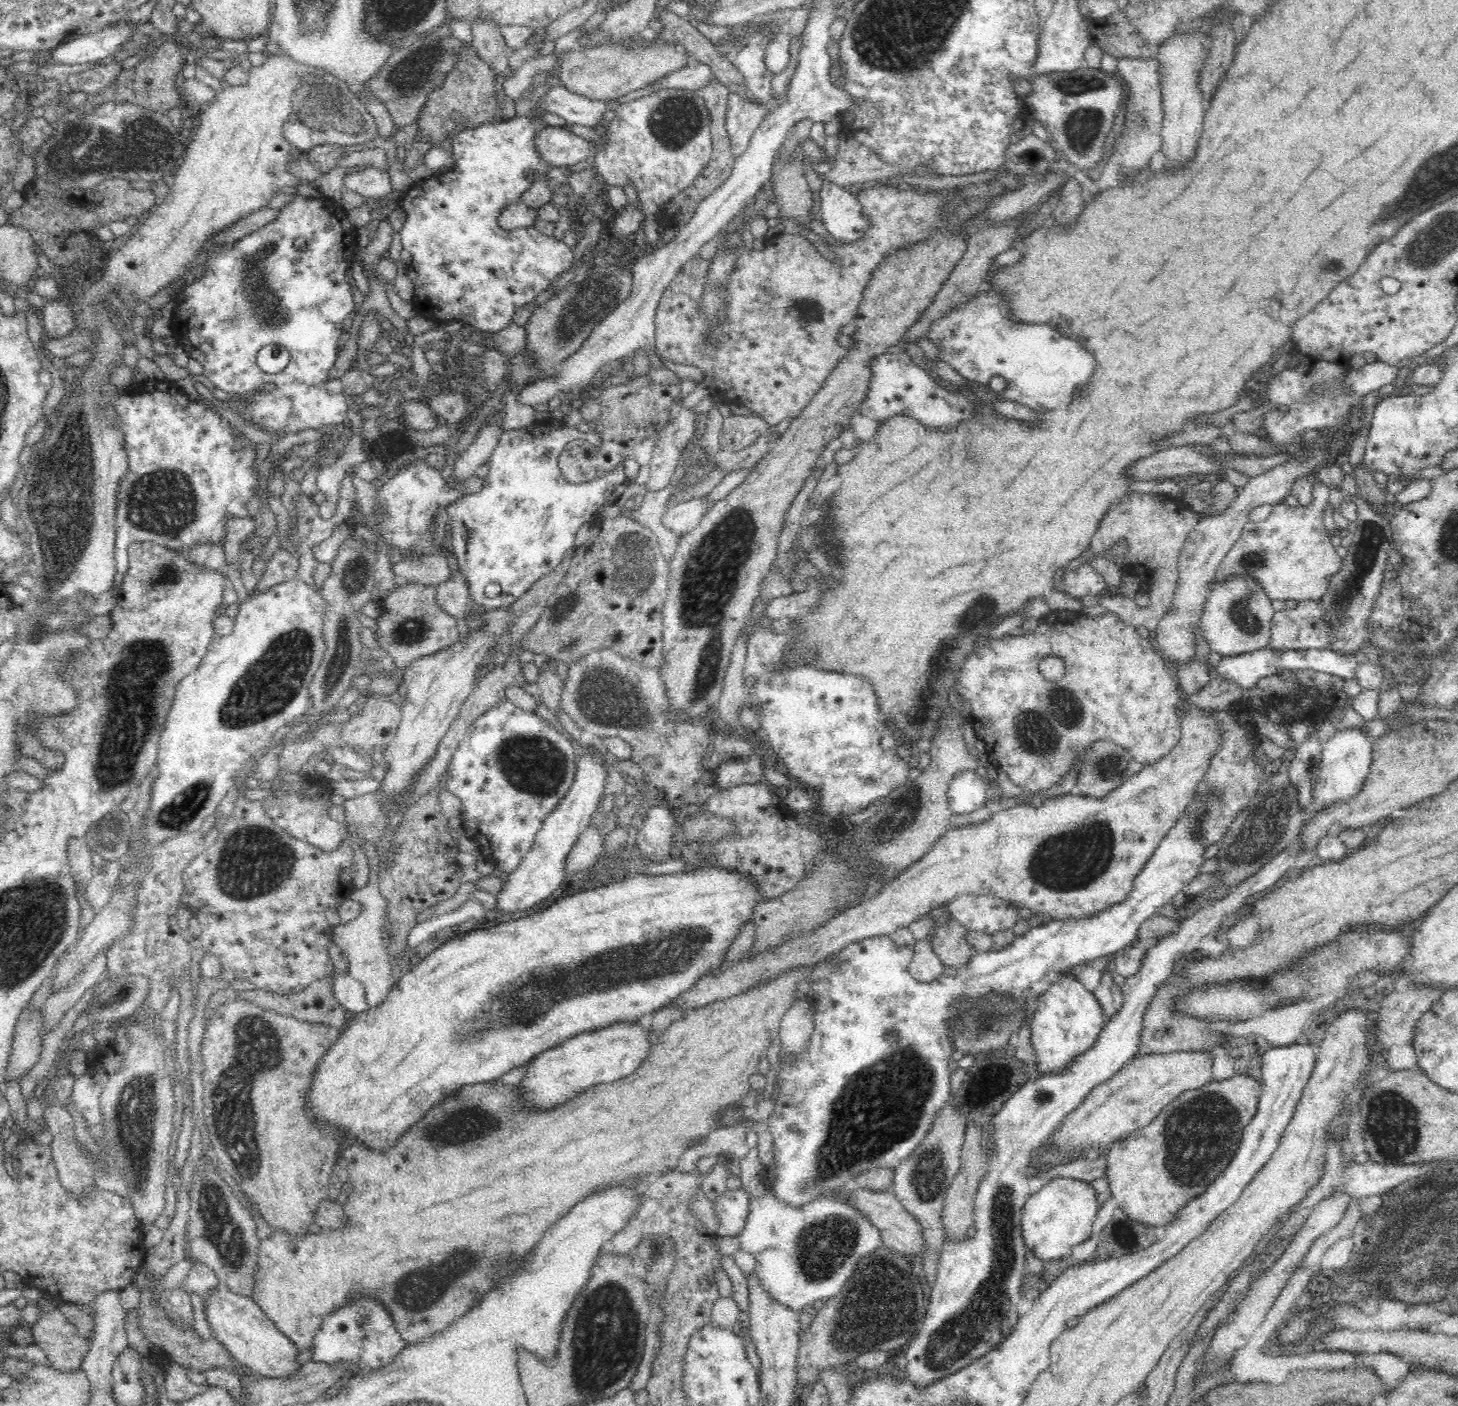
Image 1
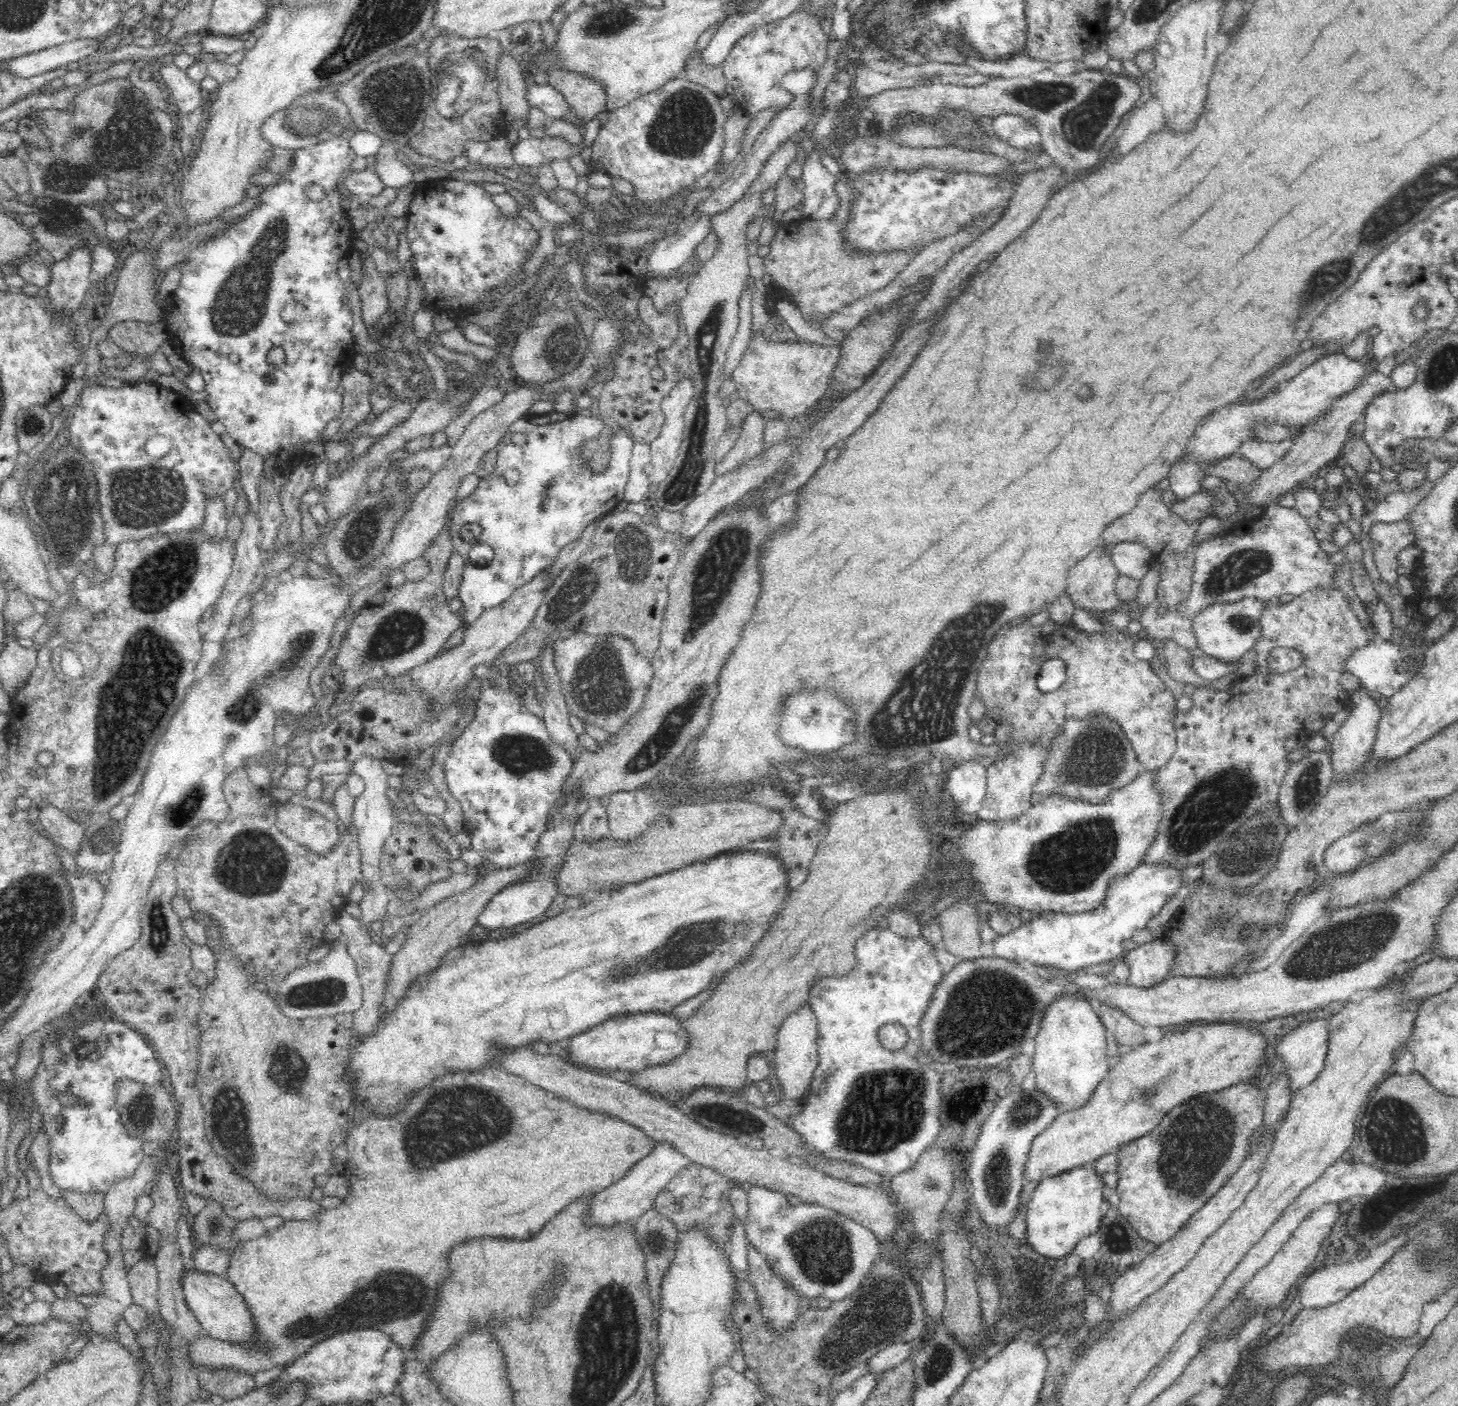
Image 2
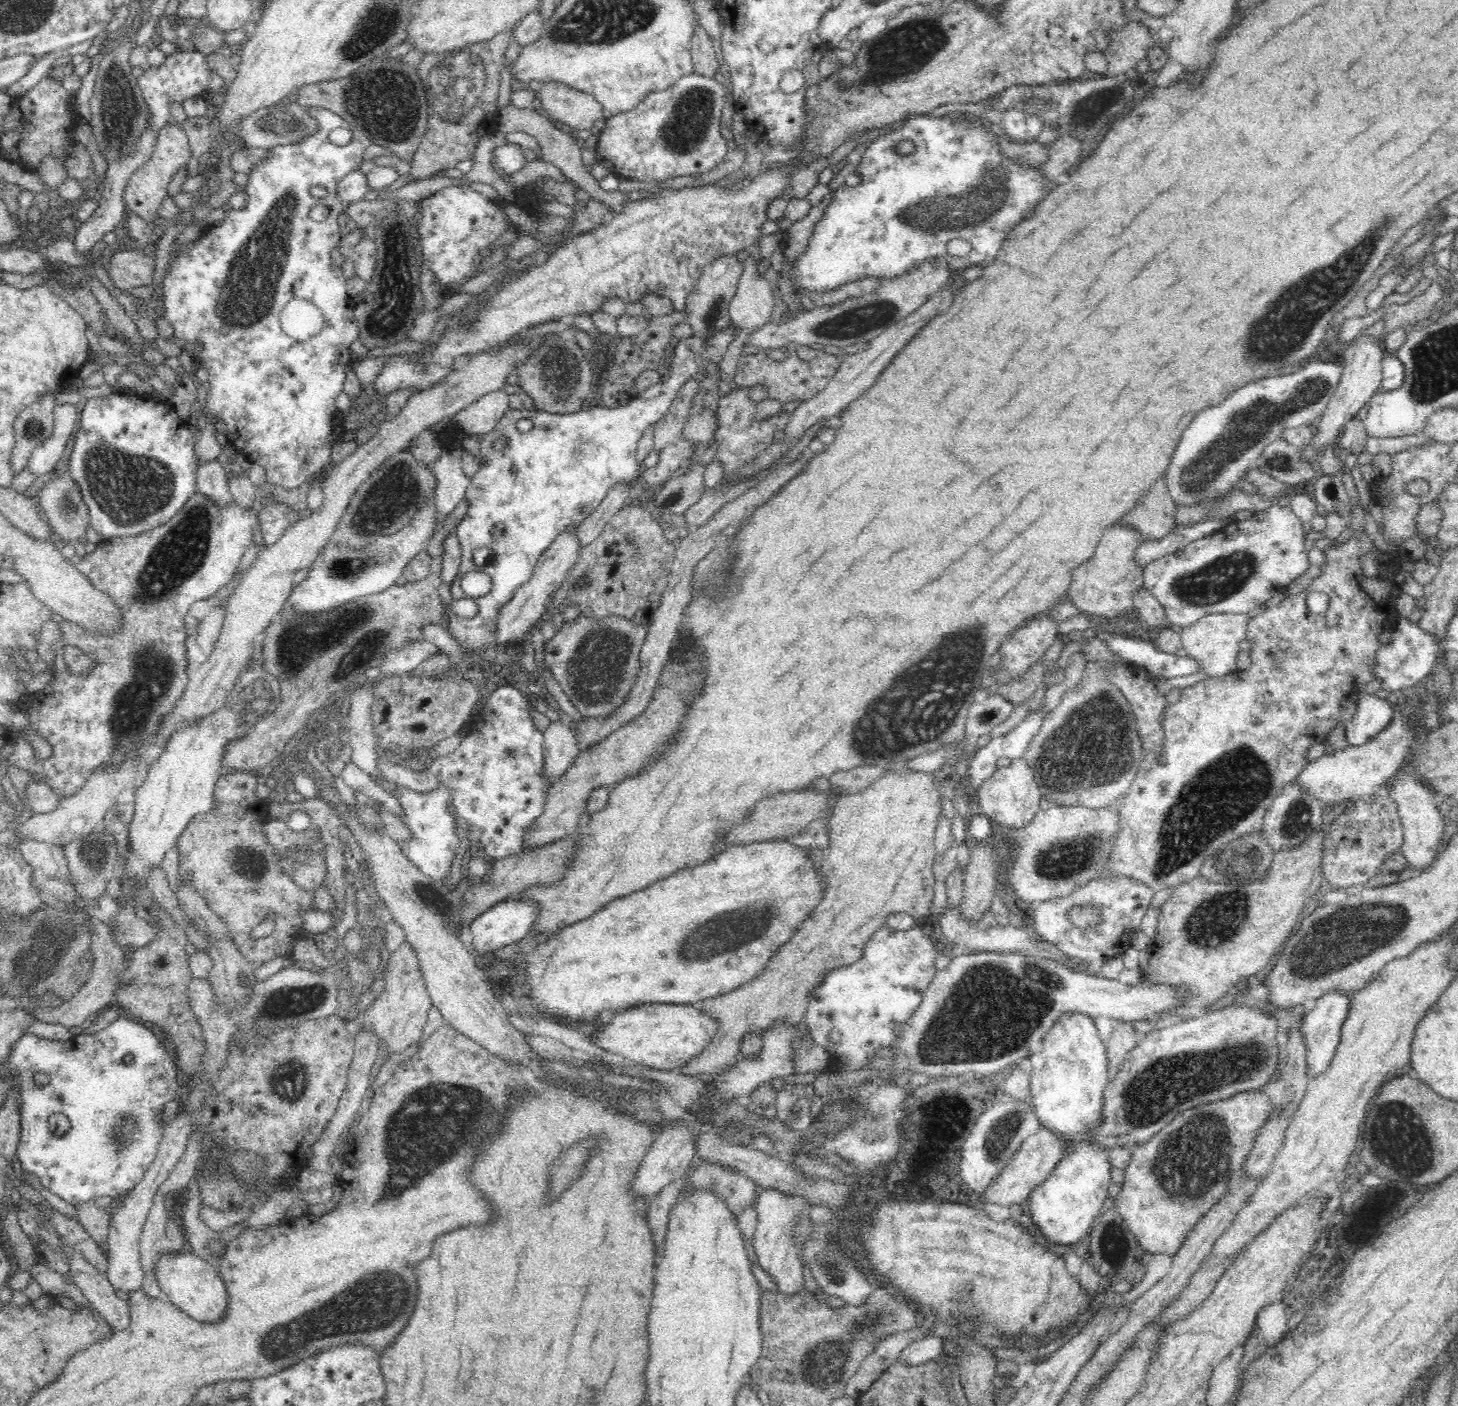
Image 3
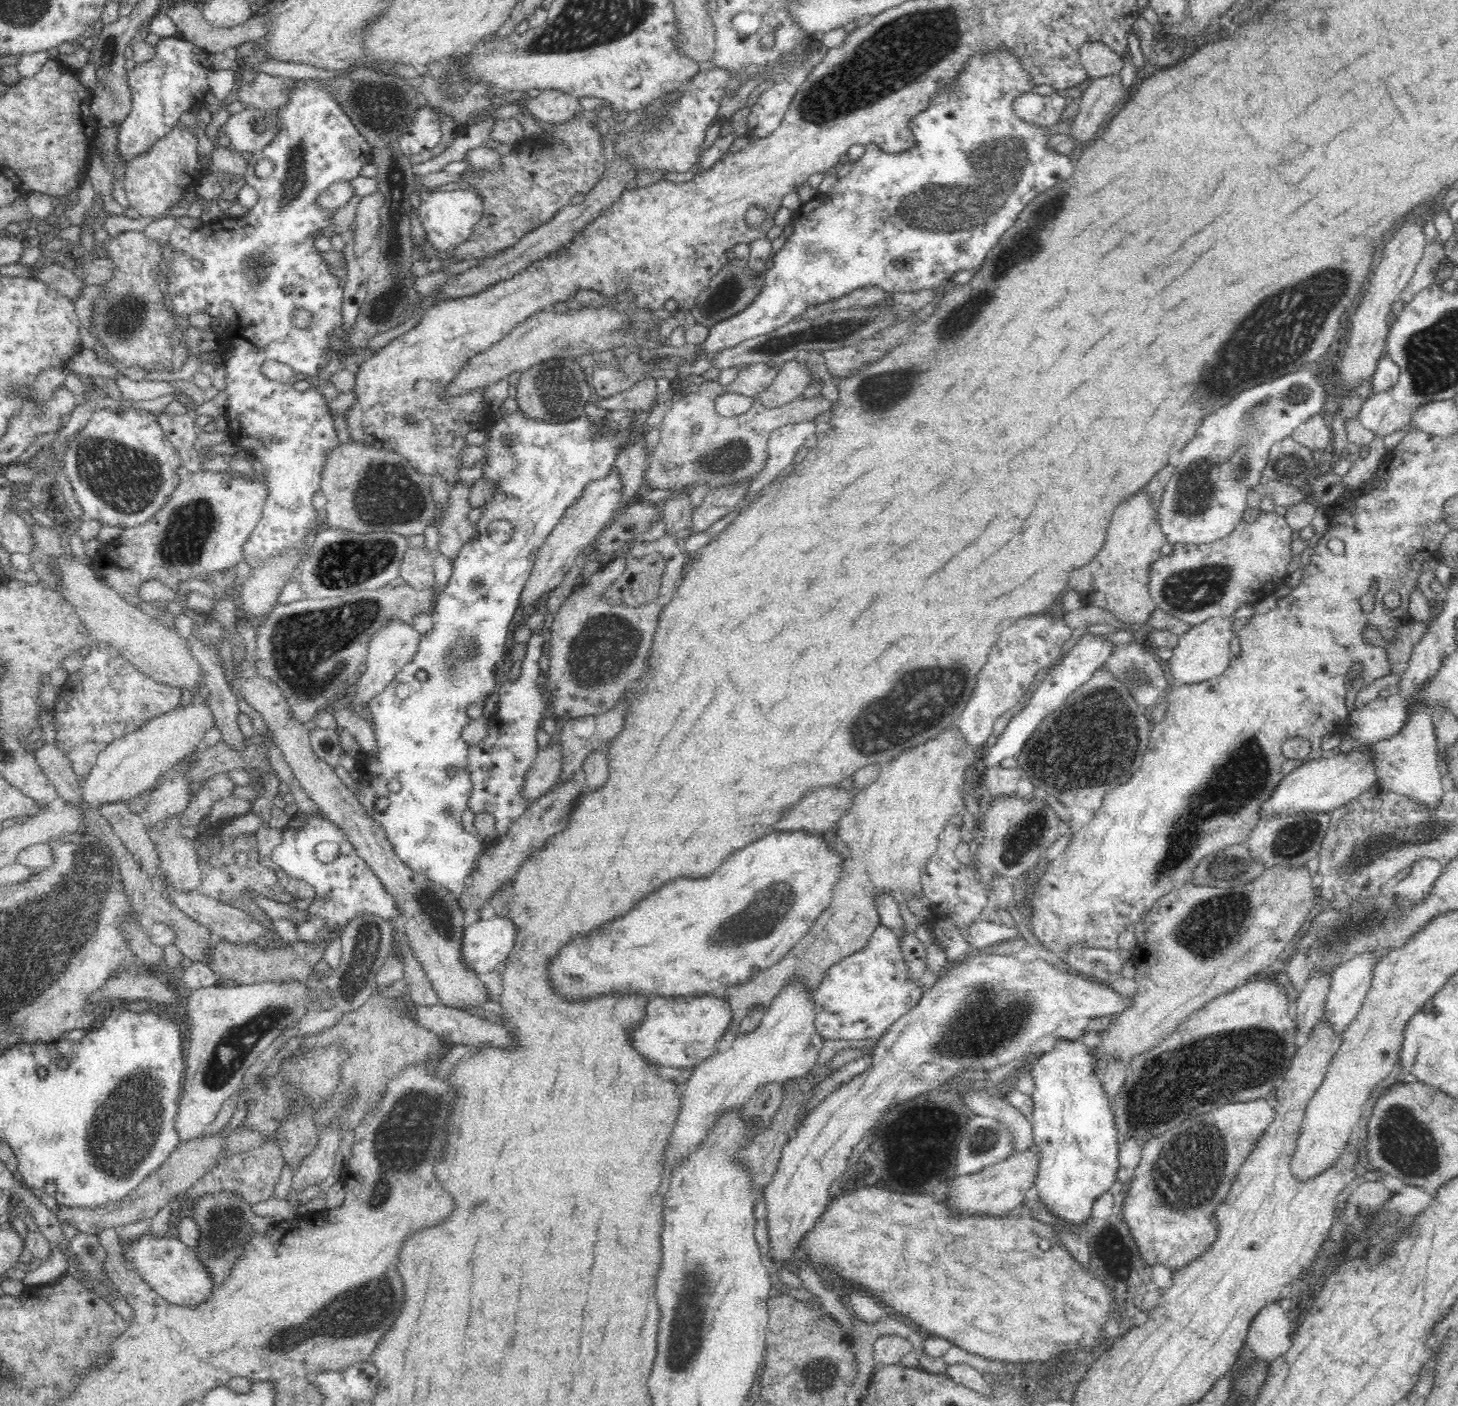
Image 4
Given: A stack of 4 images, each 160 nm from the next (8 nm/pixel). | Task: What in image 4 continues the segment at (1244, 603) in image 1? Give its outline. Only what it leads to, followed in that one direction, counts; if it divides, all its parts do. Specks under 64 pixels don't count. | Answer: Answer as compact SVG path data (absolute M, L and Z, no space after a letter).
M1214 616L1180 635L1172 657L1164 664L1168 677L1175 684L1196 684L1221 676L1229 667L1232 657L1230 640L1235 635L1232 630L1233 621L1230 616Z

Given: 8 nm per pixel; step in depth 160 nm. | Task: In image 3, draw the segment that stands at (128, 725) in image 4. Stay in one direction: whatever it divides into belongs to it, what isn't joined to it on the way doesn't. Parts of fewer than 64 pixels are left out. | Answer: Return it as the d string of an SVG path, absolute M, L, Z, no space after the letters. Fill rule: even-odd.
M194 492L188 502L162 526L136 536L107 539L95 551L82 558L76 567L88 577L96 589L102 590L102 593L106 593L120 607L122 630L118 634L102 636L82 630L79 625L66 619L58 622L62 638L54 646L53 678L32 696L32 702L28 704L30 712L26 712L38 735L52 745L52 756L48 760L40 760L34 754L32 742L23 738L23 732L18 736L9 733L8 762L31 772L32 780L48 783L58 798L62 798L76 794L87 778L104 765L123 763L124 759L130 757L131 750L140 746L140 740L154 734L161 723L160 718L173 710L189 682L190 670L186 656L186 639L189 633L186 633L183 618L190 612L193 602L206 602L207 598L213 597L229 584L248 546L254 544L256 518L254 509L246 509L235 504L234 500L218 507L202 493ZM66 646L78 646L82 648L81 657L96 660L92 674L82 678L84 682L80 690L86 696L80 696L80 702L68 702L64 698L68 694L58 692L60 682L63 682L62 673L58 670L58 660L62 658Z

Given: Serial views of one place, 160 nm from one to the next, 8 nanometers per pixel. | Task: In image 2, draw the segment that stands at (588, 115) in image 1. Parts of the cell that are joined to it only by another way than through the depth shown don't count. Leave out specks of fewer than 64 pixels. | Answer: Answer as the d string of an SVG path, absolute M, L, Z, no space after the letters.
M530 82L526 96L531 107L537 107L544 112L548 122L562 119L562 116L566 116L566 114L574 115L565 98L549 84L538 85Z

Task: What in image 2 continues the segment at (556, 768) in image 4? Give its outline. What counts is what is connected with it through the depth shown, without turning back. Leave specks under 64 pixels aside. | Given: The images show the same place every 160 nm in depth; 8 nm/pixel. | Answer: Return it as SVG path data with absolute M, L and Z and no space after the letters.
M549 651L544 653L539 662L547 689L544 702L542 702L544 709L542 719L546 725L546 730L549 732L552 742L555 742L568 754L572 754L572 757L576 758L583 751L583 748L577 739L576 732L570 725L571 713L565 701L561 678L558 675L551 653Z

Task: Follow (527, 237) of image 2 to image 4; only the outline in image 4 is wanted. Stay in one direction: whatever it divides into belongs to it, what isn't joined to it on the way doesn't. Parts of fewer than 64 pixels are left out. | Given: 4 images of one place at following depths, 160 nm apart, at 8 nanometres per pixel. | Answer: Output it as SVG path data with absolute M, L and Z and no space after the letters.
M465 185L435 188L420 195L419 219L434 250L449 251L471 237L472 227L484 214L483 208L483 198L472 190L465 190Z

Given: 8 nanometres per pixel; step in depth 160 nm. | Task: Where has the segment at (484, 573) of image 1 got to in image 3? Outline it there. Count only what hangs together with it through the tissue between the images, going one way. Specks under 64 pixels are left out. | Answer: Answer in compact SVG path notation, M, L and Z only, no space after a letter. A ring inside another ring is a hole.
M732 321L722 330L716 332L708 338L692 335L691 337L680 339L675 346L675 353L672 356L671 367L668 372L661 375L658 383L640 393L628 406L618 406L618 408L591 408L580 410L573 414L551 414L547 411L536 410L509 410L502 416L500 422L492 432L480 437L478 447L478 457L481 460L480 470L472 475L470 486L465 492L468 499L468 510L466 516L457 526L458 539L461 546L461 565L459 575L452 581L452 600L466 598L467 594L461 587L461 575L472 571L482 571L490 575L491 589L488 594L480 597L472 597L476 601L478 614L474 618L457 620L450 618L445 622L447 631L456 639L461 646L461 654L464 654L463 663L454 663L450 660L450 655L442 651L436 651L430 655L423 663L420 663L416 670L407 674L408 676L419 676L419 678L436 679L438 681L452 681L454 679L463 680L463 674L470 673L469 667L472 665L474 656L487 657L489 653L484 653L488 646L494 645L494 632L496 632L496 622L502 606L510 602L515 590L520 585L527 583L533 573L540 555L552 544L556 536L560 536L564 530L580 526L583 520L592 514L600 503L606 498L608 491L620 481L636 480L640 478L640 467L637 460L638 443L648 426L658 423L672 407L677 398L678 392L684 386L684 382L692 380L694 374L704 370L712 362L722 362L726 348L730 342L736 338L736 327ZM520 419L528 419L534 424L530 432L520 432L516 428L516 423ZM500 437L507 437L509 445L497 450L492 443ZM512 469L516 469L512 473ZM495 528L499 528L501 533L497 536L493 533ZM487 546L491 549L491 555L484 566L474 565L472 554L476 548Z

